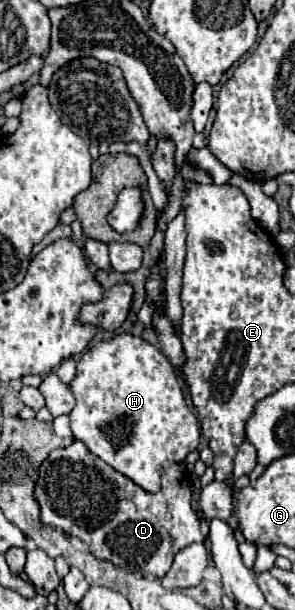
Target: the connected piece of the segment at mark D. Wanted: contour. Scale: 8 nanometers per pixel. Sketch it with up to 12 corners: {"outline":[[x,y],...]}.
{"outline":[[84,443],[34,483],[44,525],[158,579],[204,541],[180,463],[148,493]]}

